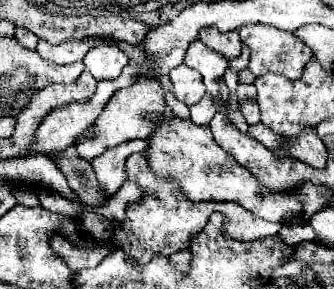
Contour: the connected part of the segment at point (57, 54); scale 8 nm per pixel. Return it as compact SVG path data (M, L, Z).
M87 36L87 38L71 38L63 44L49 44L45 40L39 40L37 44L37 52L41 54L41 58L45 58L47 62L53 64L71 64L71 62L79 62L83 60L83 56L87 54L87 50L101 46L101 44L111 44L115 42L113 38L103 38L103 36Z

